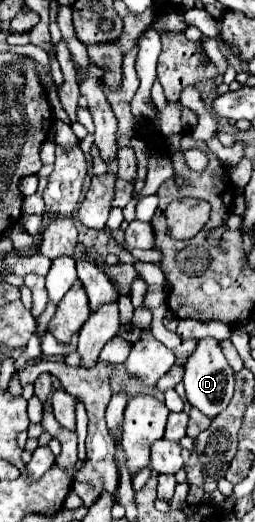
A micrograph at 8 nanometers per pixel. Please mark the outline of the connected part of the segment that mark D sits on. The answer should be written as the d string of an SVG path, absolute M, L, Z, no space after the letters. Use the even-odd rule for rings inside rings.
M201 338L197 340L197 348L193 350L193 354L187 358L185 362L185 392L187 392L187 400L191 406L199 408L205 416L215 418L221 410L227 408L231 396L233 396L233 384L235 384L235 376L231 366L227 364L223 350L219 346L217 340L213 338Z

